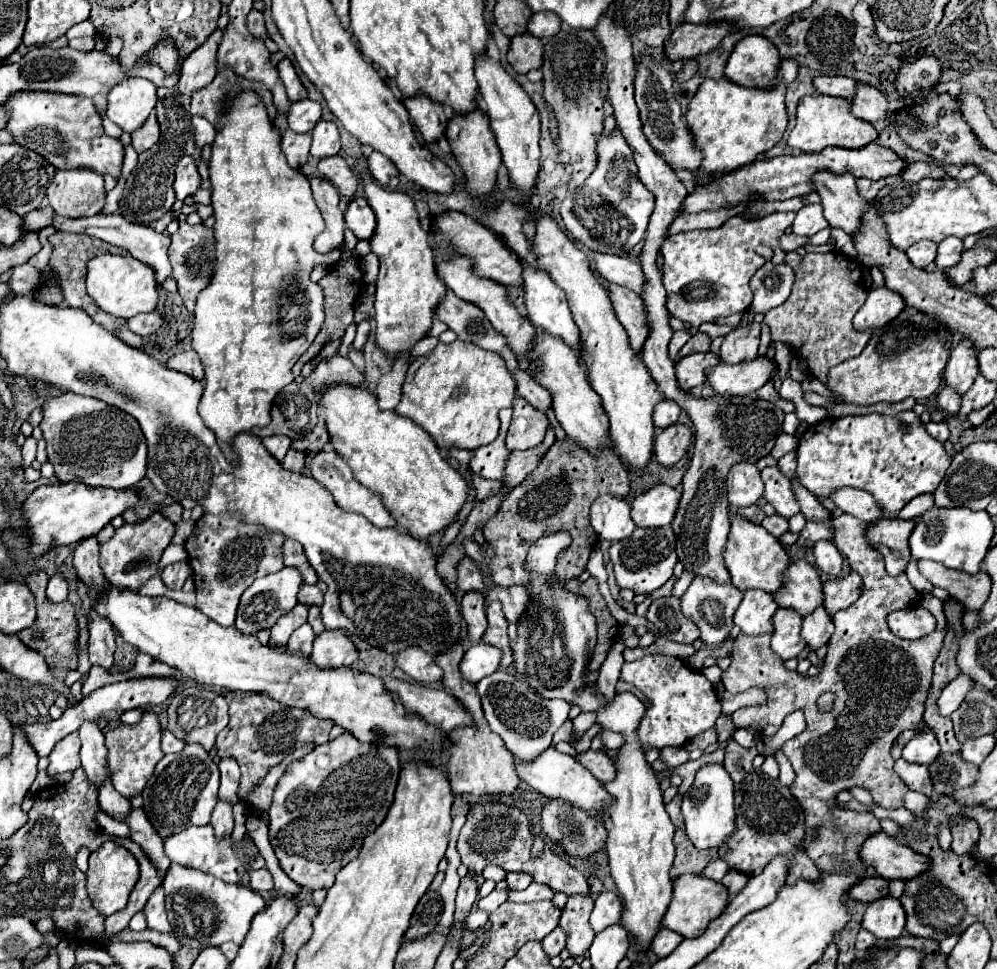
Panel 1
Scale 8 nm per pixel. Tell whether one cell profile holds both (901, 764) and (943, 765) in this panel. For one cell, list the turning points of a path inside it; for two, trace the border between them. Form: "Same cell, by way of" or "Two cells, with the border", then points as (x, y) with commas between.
Two cells, with the border (927, 765), (930, 778), (932, 779), (933, 793), (935, 795)

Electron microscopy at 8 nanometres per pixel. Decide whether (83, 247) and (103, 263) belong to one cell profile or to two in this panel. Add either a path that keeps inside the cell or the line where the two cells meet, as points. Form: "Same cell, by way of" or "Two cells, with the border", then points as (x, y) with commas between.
Two cells, with the border (127, 321), (104, 312), (88, 294), (85, 281), (88, 262), (94, 256), (107, 253), (129, 255)

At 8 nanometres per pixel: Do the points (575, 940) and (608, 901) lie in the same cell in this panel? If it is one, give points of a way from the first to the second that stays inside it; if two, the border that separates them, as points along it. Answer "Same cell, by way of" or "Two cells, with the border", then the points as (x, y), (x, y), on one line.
Two cells, with the border (594, 898), (593, 910), (589, 921), (592, 925), (592, 928), (594, 929), (594, 932), (597, 933)

